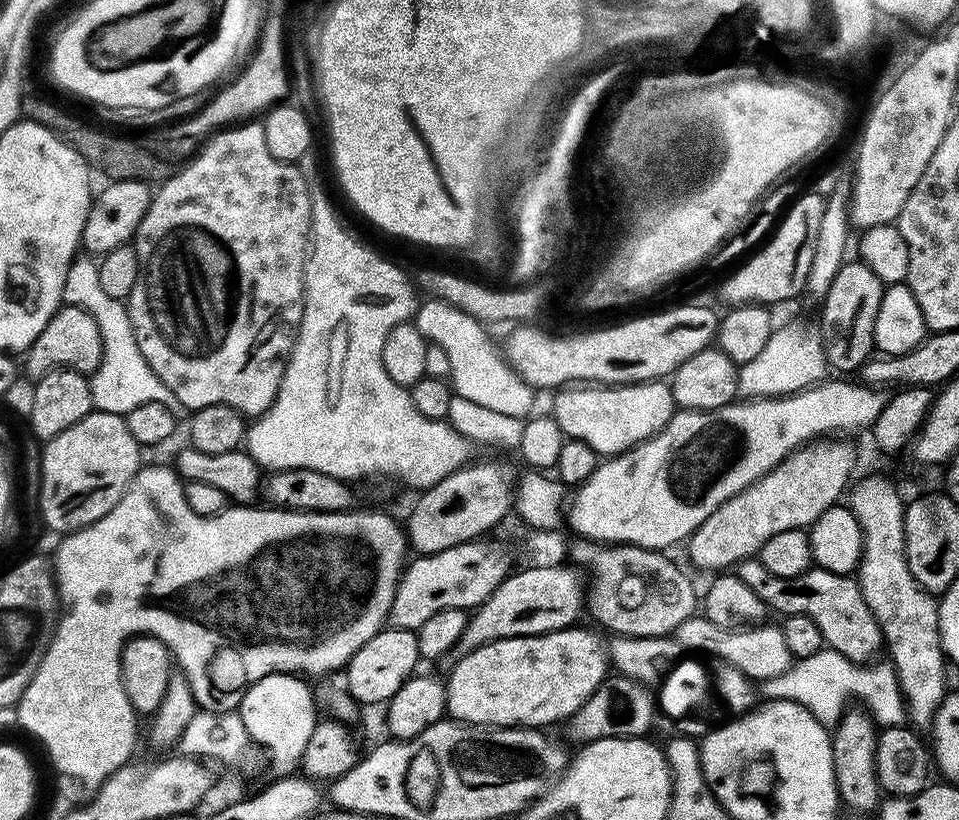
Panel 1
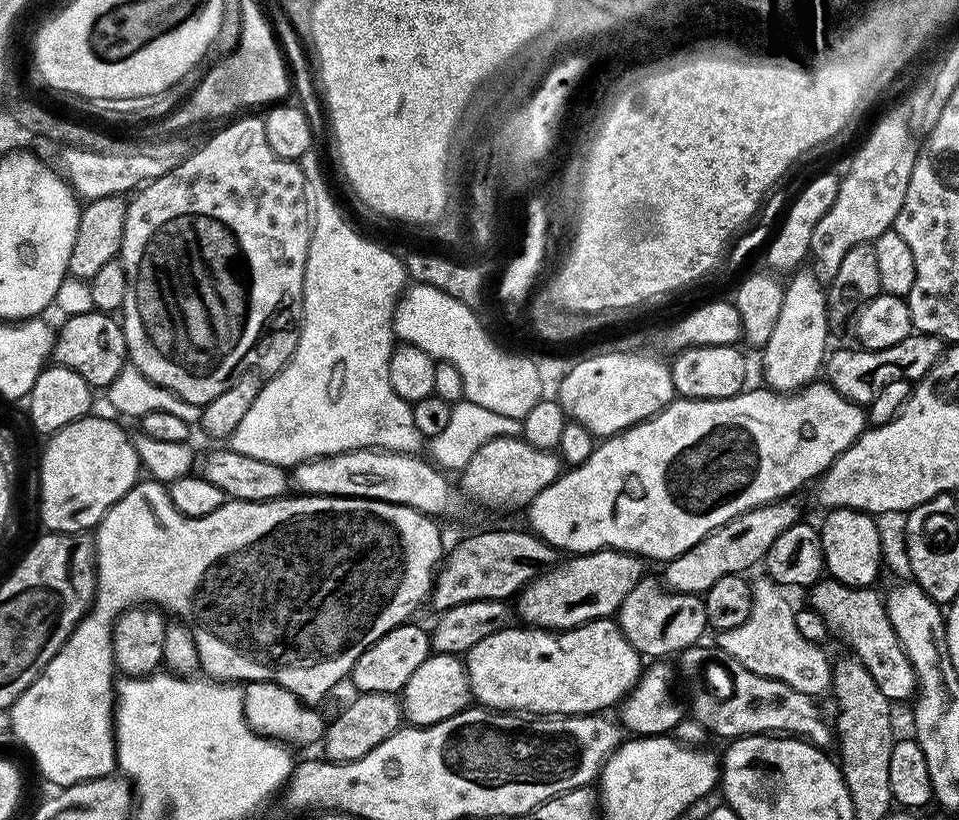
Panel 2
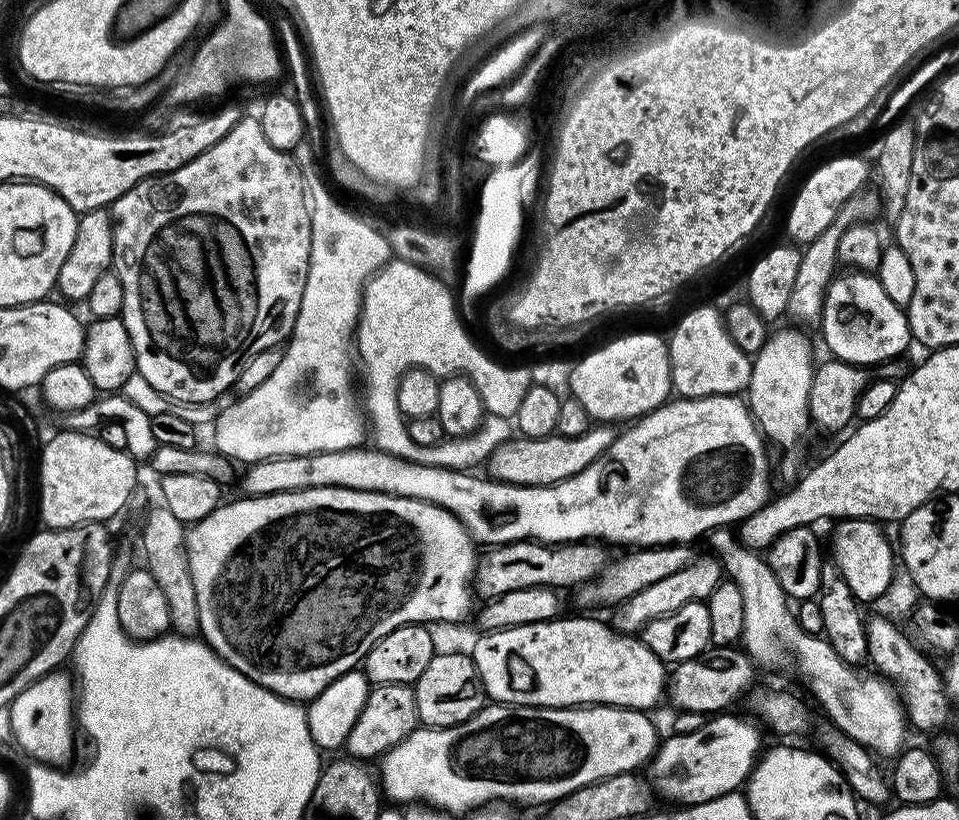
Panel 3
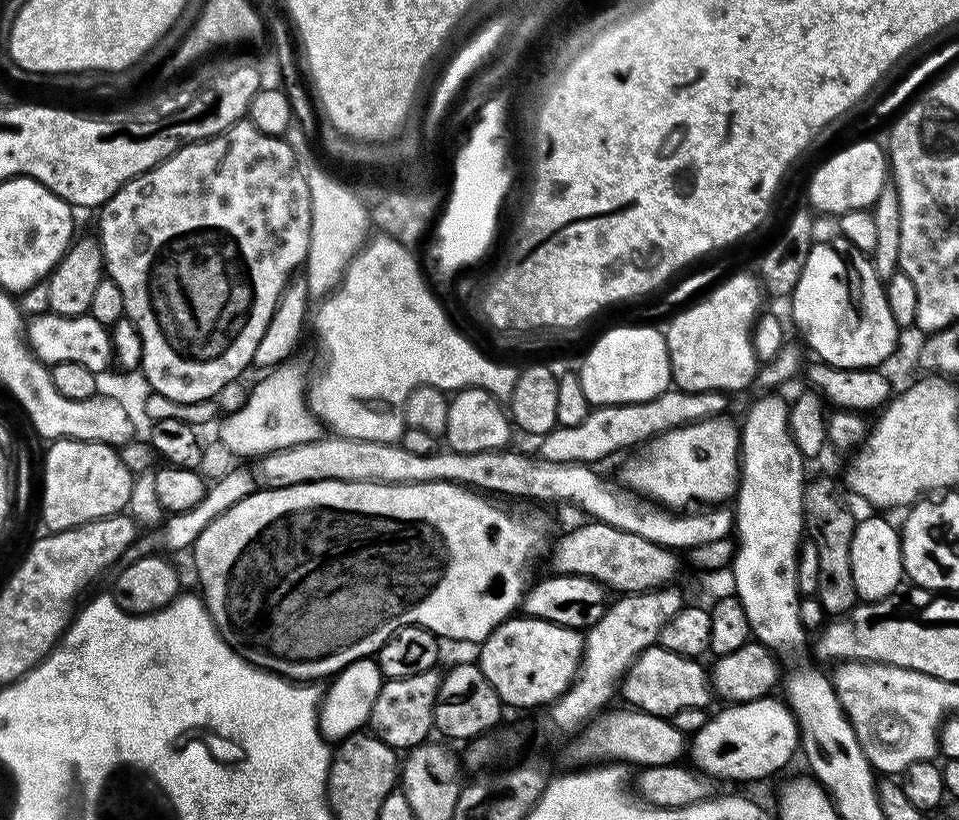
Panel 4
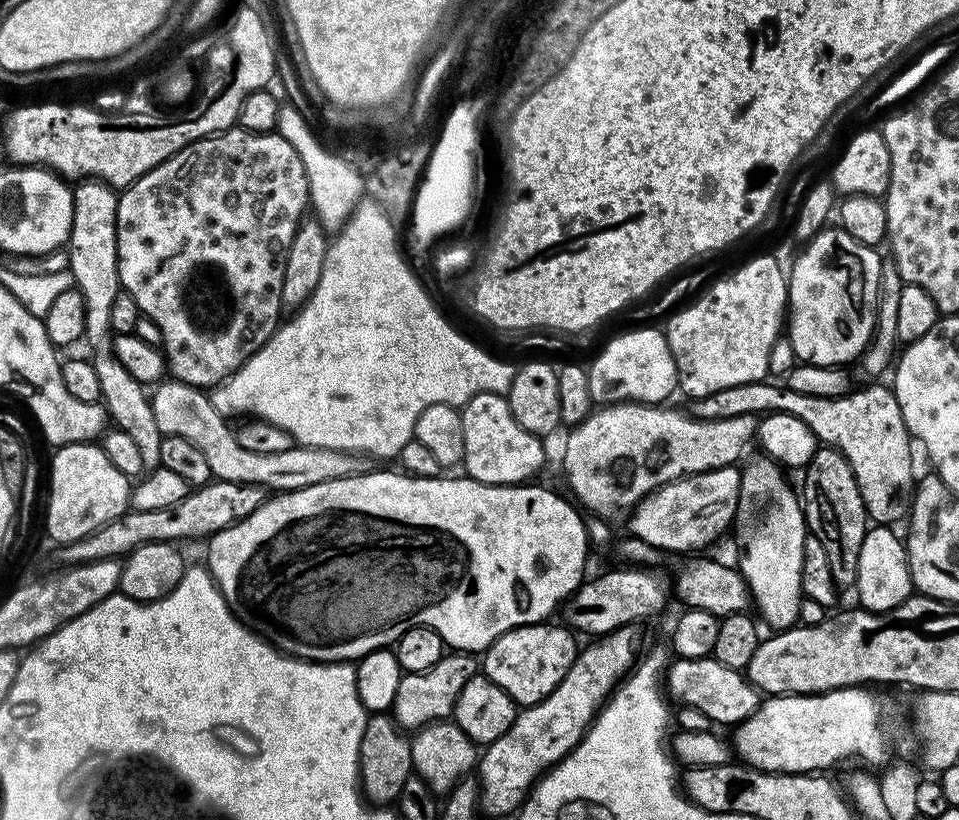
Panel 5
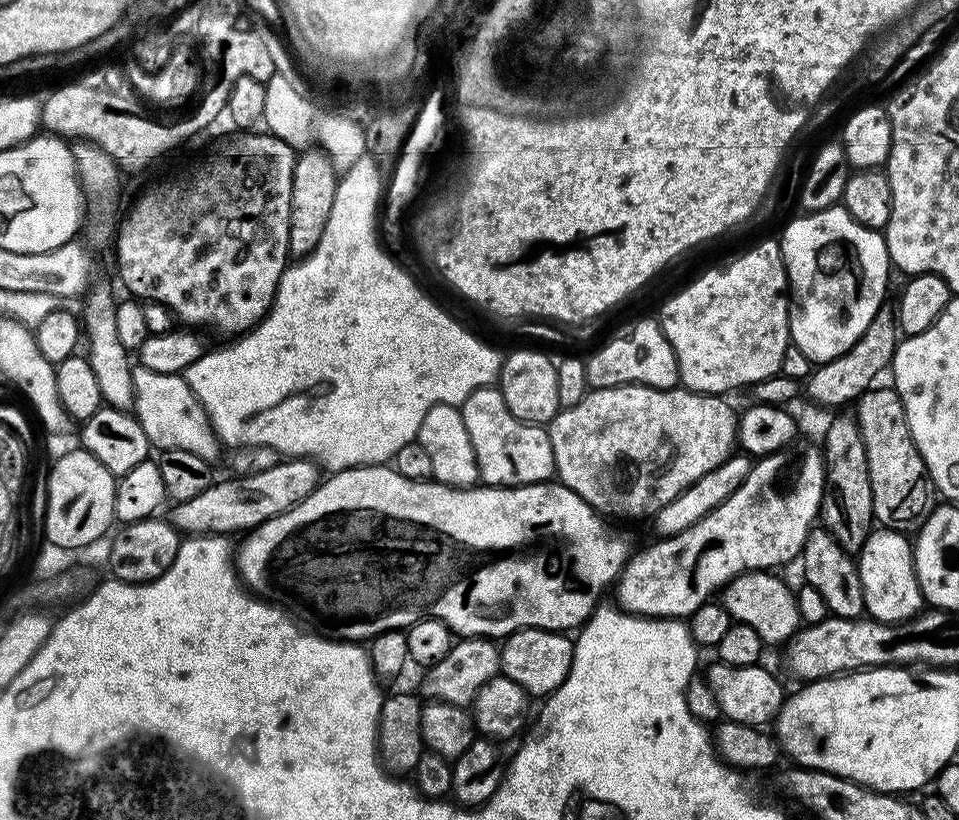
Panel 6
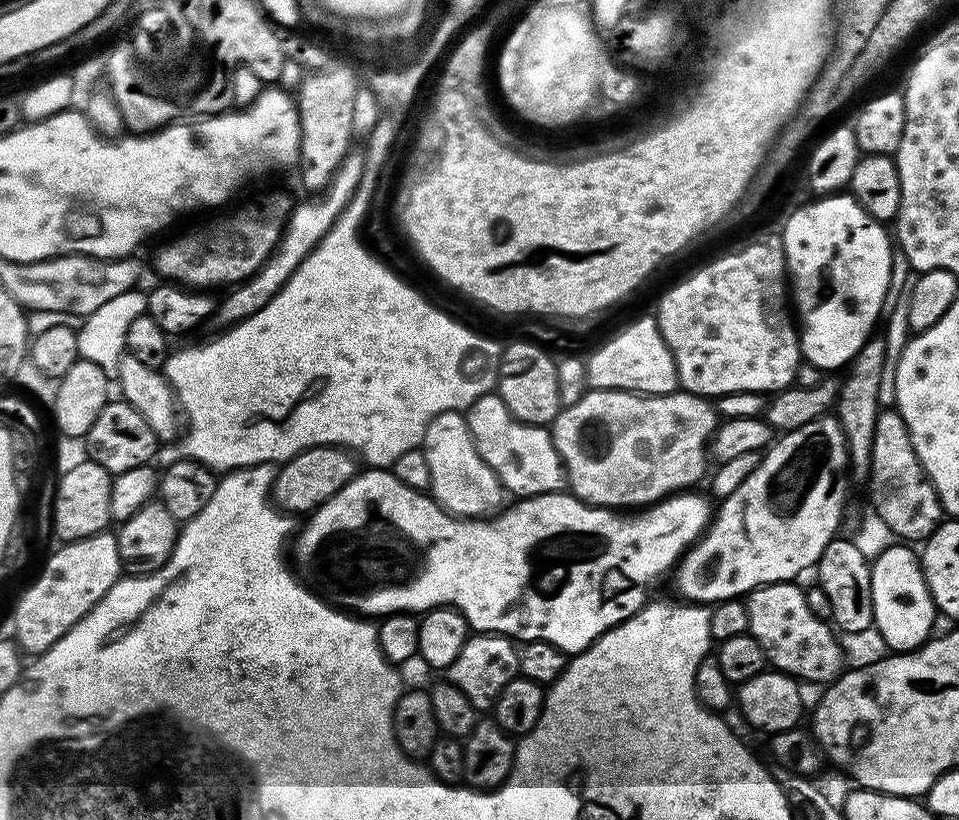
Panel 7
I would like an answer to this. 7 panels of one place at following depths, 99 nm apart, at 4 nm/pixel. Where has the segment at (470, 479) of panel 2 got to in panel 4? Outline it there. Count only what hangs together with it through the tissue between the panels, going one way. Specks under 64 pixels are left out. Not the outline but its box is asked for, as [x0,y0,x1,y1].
[539,386,728,466]

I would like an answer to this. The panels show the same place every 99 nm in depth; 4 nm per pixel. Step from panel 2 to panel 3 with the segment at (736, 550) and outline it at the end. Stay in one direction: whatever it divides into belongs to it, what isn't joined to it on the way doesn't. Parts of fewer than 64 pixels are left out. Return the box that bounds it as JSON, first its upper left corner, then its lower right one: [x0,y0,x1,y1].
[611,555,722,634]

